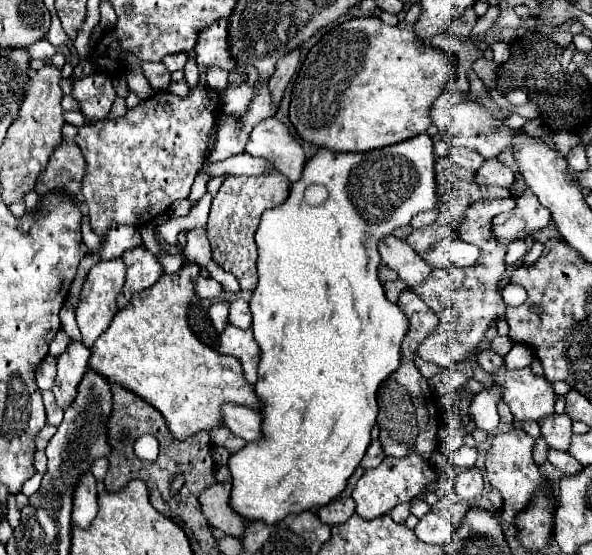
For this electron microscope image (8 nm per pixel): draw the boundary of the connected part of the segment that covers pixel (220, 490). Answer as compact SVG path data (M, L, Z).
M216 482L210 488L206 488L200 496L198 502L202 504L202 514L206 516L208 524L212 528L222 530L228 536L240 538L244 532L246 522L242 520L242 516L238 516L230 506L228 506L228 498L230 498L230 490L232 484L230 482Z

